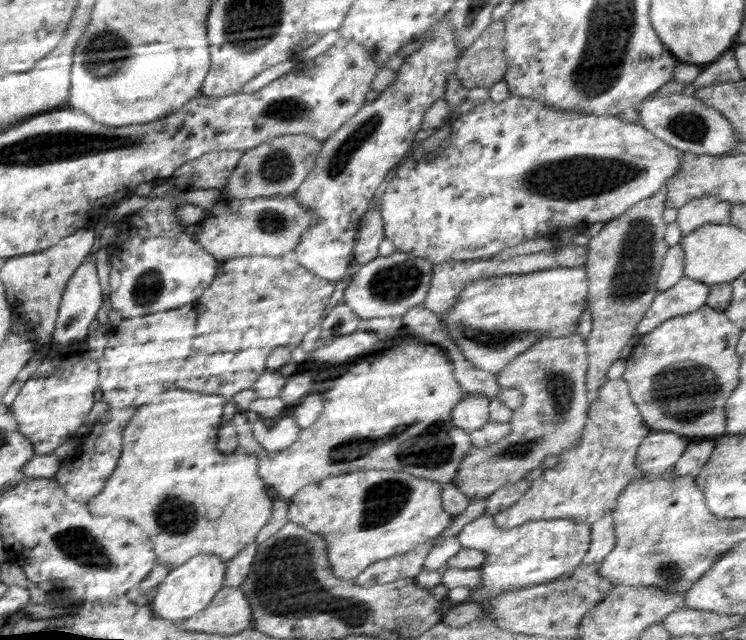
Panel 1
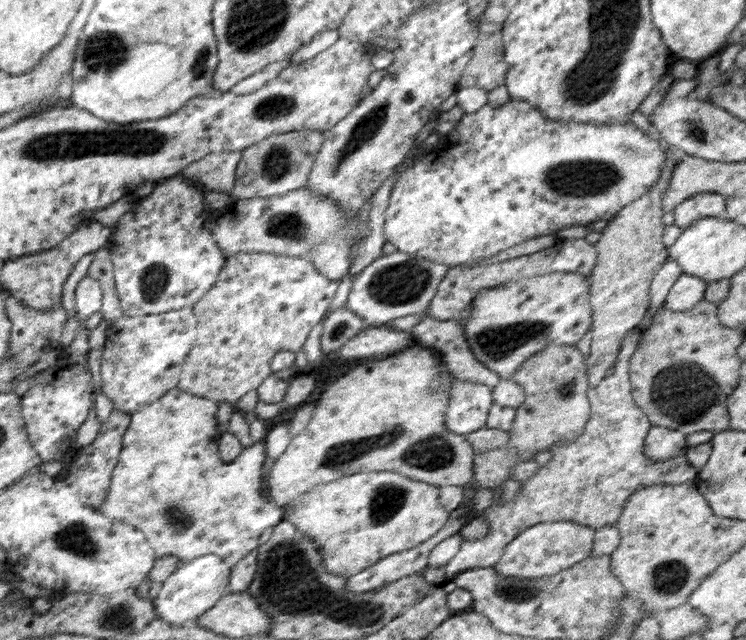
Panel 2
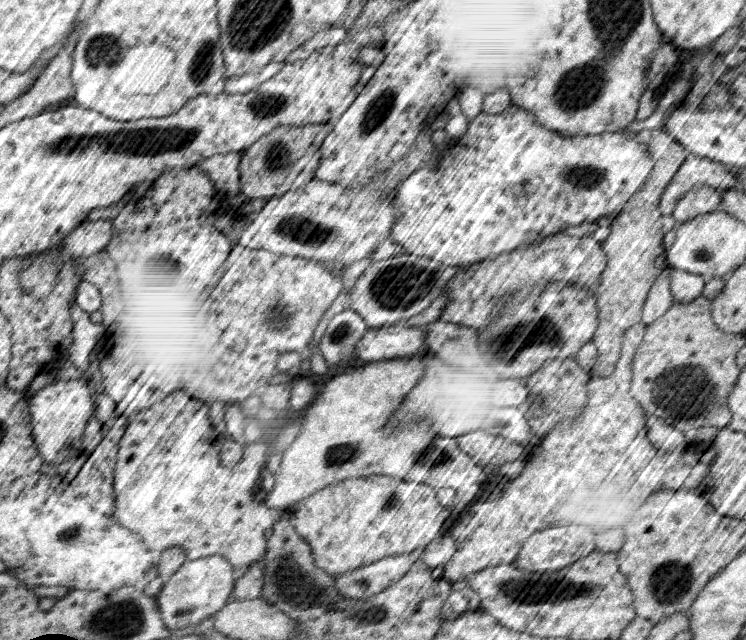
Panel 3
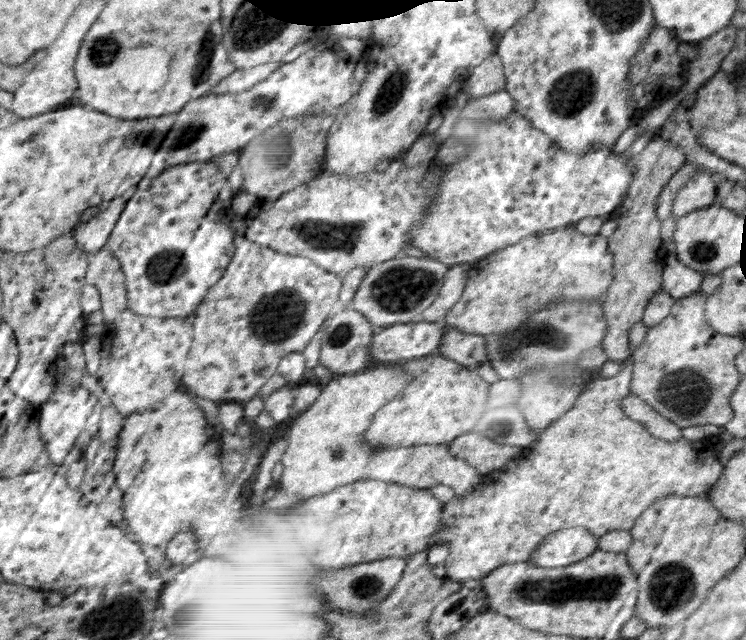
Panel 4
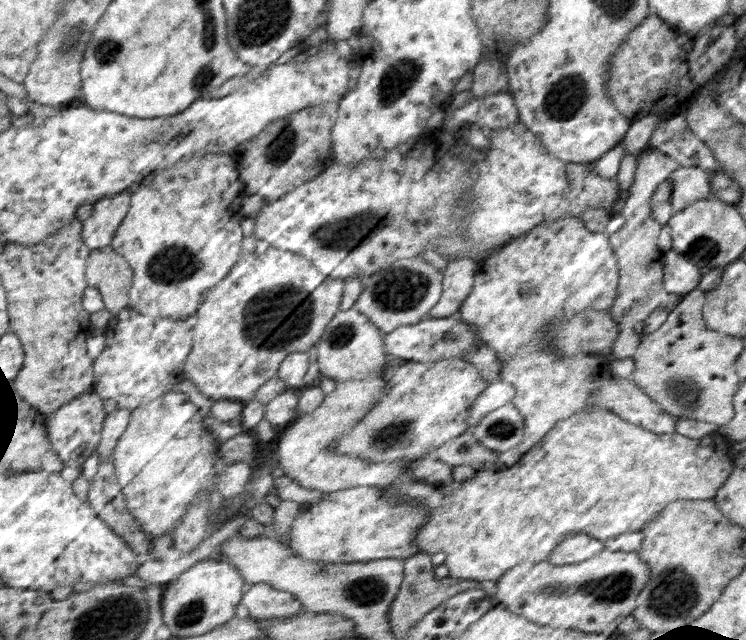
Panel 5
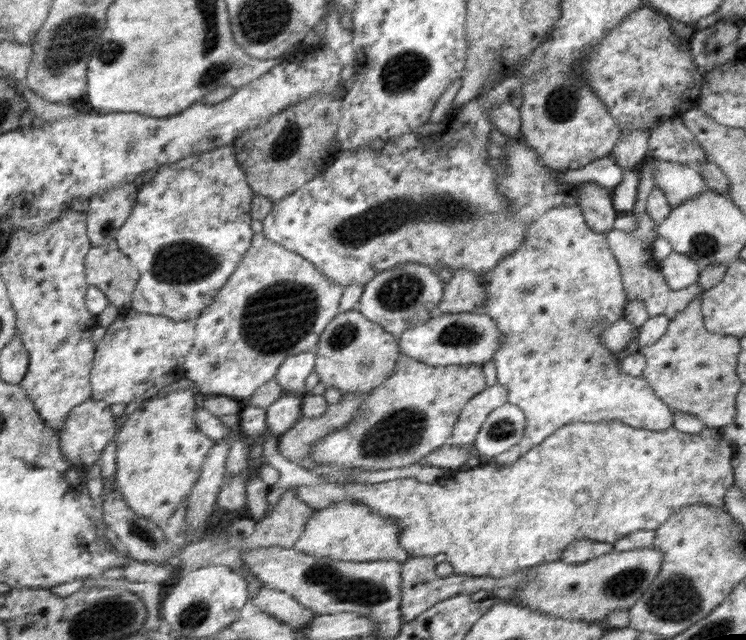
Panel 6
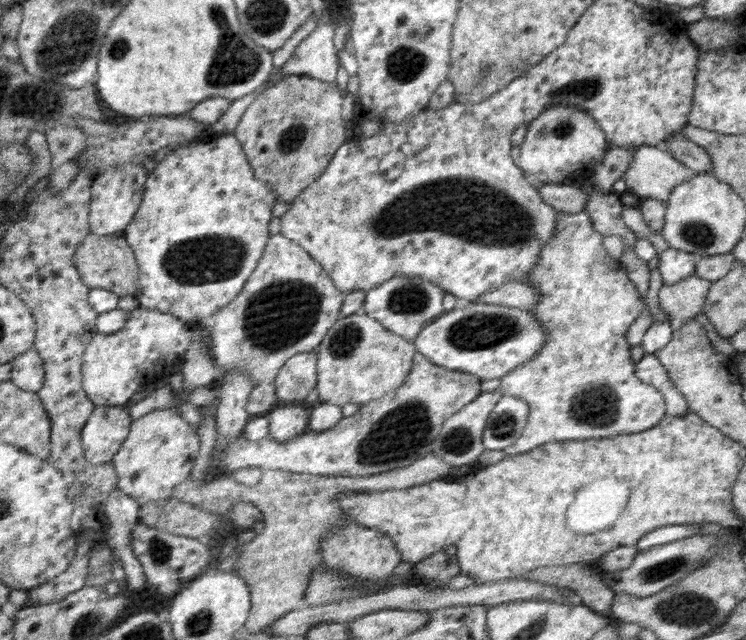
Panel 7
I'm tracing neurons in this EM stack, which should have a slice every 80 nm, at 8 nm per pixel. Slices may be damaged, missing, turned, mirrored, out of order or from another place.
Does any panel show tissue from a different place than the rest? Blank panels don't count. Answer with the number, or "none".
none

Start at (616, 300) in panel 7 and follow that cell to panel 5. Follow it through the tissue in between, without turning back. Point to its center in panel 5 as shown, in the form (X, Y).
(560, 269)

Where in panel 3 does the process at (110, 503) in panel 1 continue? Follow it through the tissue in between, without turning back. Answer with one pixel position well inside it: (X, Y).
(169, 486)

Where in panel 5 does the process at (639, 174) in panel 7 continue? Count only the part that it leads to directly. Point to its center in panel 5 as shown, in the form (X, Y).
(690, 185)

